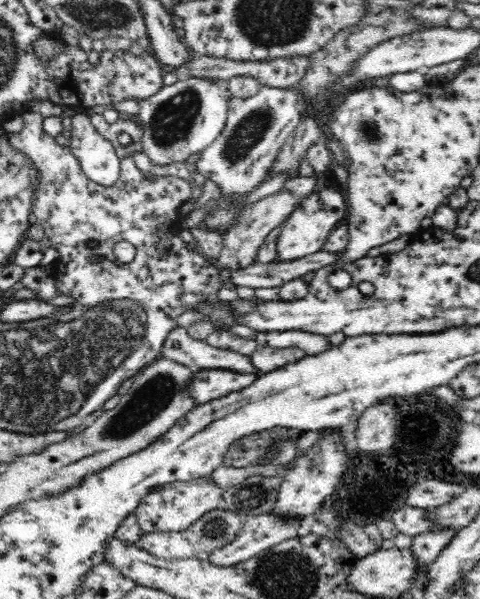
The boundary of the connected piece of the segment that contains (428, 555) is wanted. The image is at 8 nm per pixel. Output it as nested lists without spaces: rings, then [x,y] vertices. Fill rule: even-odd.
[[[450,527],[450,530],[436,530],[436,532],[422,533],[413,538],[411,549],[421,566],[417,573],[425,572],[425,567],[431,562],[436,560],[436,557],[440,554],[446,545],[458,530],[454,530]]]

